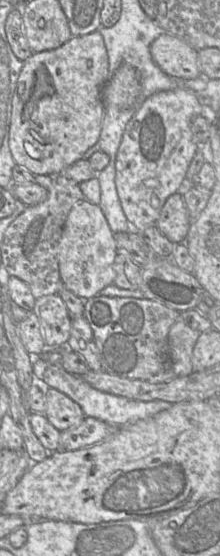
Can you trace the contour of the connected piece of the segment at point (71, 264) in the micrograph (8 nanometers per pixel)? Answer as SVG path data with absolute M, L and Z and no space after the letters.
M86 199L77 202L67 216L58 244L58 265L64 287L83 300L99 295L102 289L114 284L117 253L114 233L99 205Z

